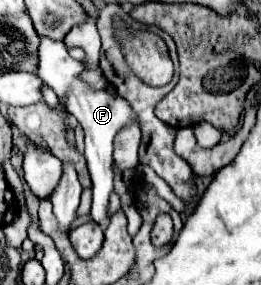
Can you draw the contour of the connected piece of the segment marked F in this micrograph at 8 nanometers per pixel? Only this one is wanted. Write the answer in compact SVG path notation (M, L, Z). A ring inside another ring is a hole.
M42 37L40 43L40 51L38 51L38 75L44 83L48 83L58 97L66 99L66 109L68 113L72 113L78 123L84 129L86 135L86 149L84 149L84 157L88 161L88 171L92 177L92 191L94 191L94 201L92 201L92 219L96 223L106 219L106 207L108 207L108 197L114 191L112 185L112 149L114 149L114 137L116 133L128 125L130 121L138 121L136 113L132 111L130 103L122 97L114 97L110 95L106 89L102 91L94 91L90 89L86 83L82 83L78 79L78 75L84 71L82 61L72 59L68 55L68 49L64 45L64 41L52 41L48 37Z

